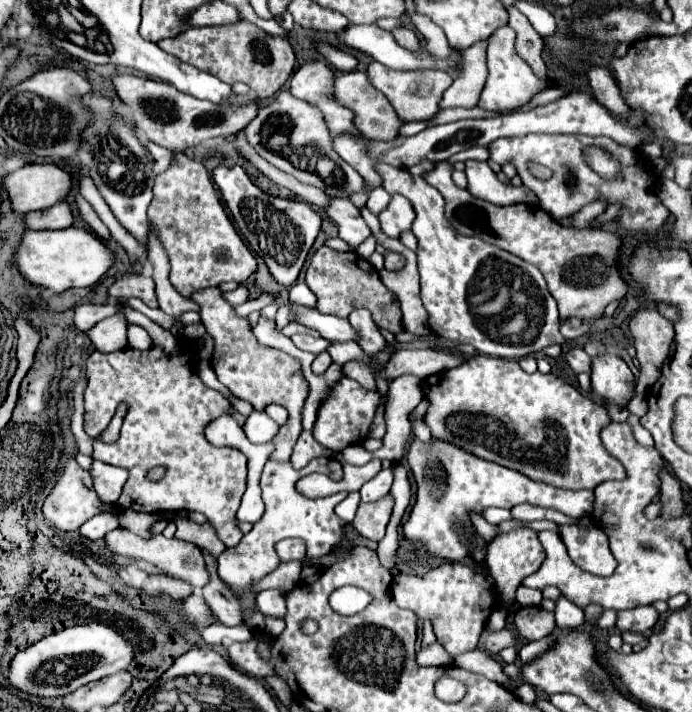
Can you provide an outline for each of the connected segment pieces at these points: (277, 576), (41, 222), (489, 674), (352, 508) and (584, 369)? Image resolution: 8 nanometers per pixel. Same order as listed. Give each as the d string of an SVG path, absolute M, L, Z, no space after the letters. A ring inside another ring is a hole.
M292 561L292 563L280 563L280 567L276 571L272 571L272 575L264 577L258 585L256 591L262 589L280 589L283 593L288 592L288 589L294 588L300 581L302 571L301 561Z
M56 203L48 209L40 209L40 211L32 211L32 213L24 215L26 229L34 229L34 231L64 229L64 227L70 227L72 221L74 221L74 217L66 203Z
M478 648L459 655L455 659L455 663L467 671L475 671L510 691L513 690L513 682L508 681L508 676L503 672L502 665L487 655L484 655Z
M348 493L348 497L346 497L344 501L340 501L334 511L336 511L336 515L338 515L342 521L350 523L350 521L354 519L354 515L356 515L358 503L360 503L360 495L358 495L358 493Z
M570 349L566 353L566 361L572 367L574 373L590 373L590 365L592 365L592 357L588 353L584 353L584 349Z

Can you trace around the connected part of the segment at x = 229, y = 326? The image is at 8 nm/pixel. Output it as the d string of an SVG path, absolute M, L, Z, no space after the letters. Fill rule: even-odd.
M206 287L206 289L194 291L190 299L200 305L202 323L206 331L214 337L216 349L212 357L212 367L218 375L218 381L226 385L238 399L248 401L254 407L254 411L264 411L270 403L278 403L288 409L288 425L282 425L270 443L274 445L272 459L289 461L293 447L303 430L301 410L302 403L308 395L308 383L302 377L300 363L282 351L260 347L256 337L252 335L252 329L246 317L234 315L232 305L222 299L222 293L218 287Z

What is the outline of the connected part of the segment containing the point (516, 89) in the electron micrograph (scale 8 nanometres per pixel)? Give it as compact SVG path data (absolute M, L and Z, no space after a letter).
M504 25L492 33L488 39L488 55L486 55L486 67L488 67L488 77L484 83L484 89L480 93L478 107L486 111L514 111L522 105L526 105L534 95L544 91L546 87L552 85L552 79L540 79L532 73L530 65L518 55L516 51L516 33L512 27Z

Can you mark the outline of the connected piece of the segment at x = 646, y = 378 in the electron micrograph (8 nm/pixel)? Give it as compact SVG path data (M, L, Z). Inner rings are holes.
M642 307L632 315L628 327L630 333L634 335L634 347L638 353L636 357L642 367L636 391L640 385L644 385L646 395L648 387L654 385L656 379L660 377L660 367L668 357L668 349L674 335L672 323L666 317L662 317L656 309Z

